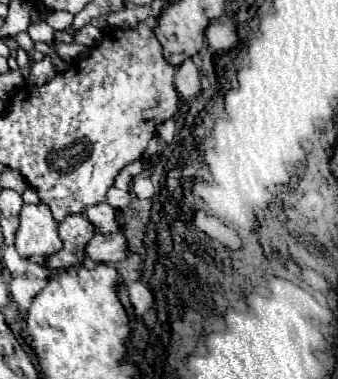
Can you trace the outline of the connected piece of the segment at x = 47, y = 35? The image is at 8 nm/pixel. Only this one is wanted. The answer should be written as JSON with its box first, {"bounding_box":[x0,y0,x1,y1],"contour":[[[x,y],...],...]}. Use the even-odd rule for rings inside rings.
{"bounding_box":[26,20,54,42],"contour":[[[46,20],[32,22],[26,32],[30,34],[30,38],[32,38],[34,42],[52,42],[52,40],[54,40],[54,30],[48,26]]]}

